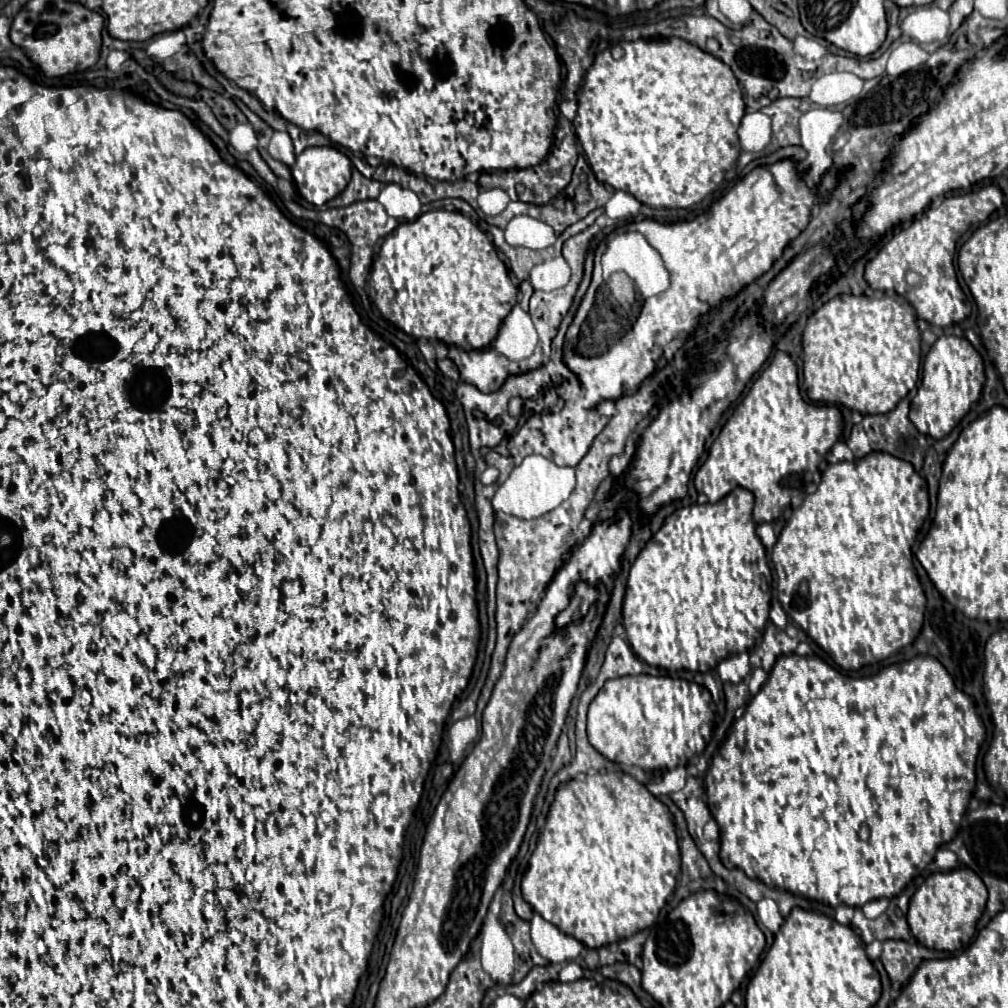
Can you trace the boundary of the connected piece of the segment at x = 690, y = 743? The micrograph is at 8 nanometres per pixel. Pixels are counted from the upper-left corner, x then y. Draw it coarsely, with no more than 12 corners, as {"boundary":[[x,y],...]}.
{"boundary":[[668,676],[608,680],[588,740],[674,770],[704,752],[710,692]]}

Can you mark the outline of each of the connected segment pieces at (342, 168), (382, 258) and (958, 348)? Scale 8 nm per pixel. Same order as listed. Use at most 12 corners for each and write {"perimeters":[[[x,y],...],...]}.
{"perimeters":[[[306,148],[292,176],[310,204],[324,206],[350,182],[336,148]],[[424,212],[368,296],[414,338],[484,350],[518,304],[492,240]],[[940,336],[924,360],[911,422],[948,436],[980,398],[982,358]]]}

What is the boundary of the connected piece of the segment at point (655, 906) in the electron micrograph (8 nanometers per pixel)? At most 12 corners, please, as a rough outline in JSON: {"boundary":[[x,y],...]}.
{"boundary":[[624,772],[556,790],[522,878],[588,948],[672,894],[670,810]]}

